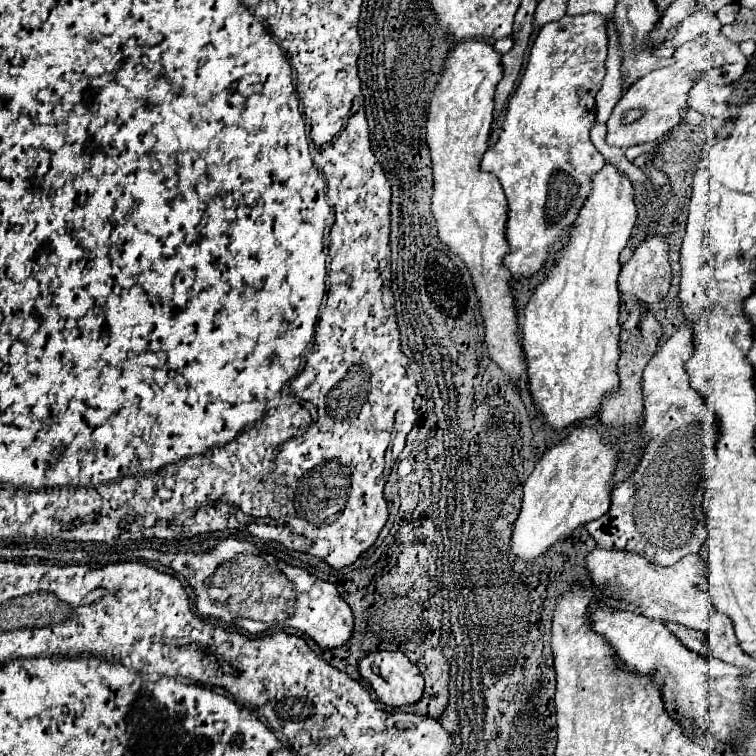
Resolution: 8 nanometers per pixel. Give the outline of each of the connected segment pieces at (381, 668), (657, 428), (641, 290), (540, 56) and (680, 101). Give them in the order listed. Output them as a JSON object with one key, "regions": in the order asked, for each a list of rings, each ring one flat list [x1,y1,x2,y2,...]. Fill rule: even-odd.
{"regions":[[[367,652,359,660,359,674,371,684,377,698,387,706,405,706,413,704,423,694,423,676,415,664,403,652]],[[687,322,655,352,643,372,643,440,641,460,635,466,633,474,613,486,611,490,611,508,597,520,587,524,589,534,595,538,599,548,613,548,623,552,635,552,645,556,653,566,673,566,687,554,699,552,705,538,705,512,703,512,703,494,705,494,705,476,703,464,713,452,719,438,717,416,709,408,703,396,695,392,689,384,689,374,685,372,685,362,693,356,693,326]],[[661,236,643,240,635,248,633,256,621,266,621,274,619,274,619,282,617,282,619,292,629,294,645,304,655,304,655,302,663,300,671,288,671,268,669,268,669,260,667,260,667,250,669,250,669,244]],[[563,16,557,22,545,24,535,38,519,88,509,98,509,108,499,140,491,150,485,152,481,160,481,170,493,172,497,176,509,204,505,234,509,254,505,254,503,266,511,272,513,280,529,278,545,268,549,252,565,240,579,216,579,210,589,198,593,176,605,166,603,154,597,152,589,138,589,130,595,122,595,94,599,92,601,80,605,76,605,58,607,34,603,16]],[[719,34,717,36,699,36,699,38,679,46,675,58,677,58,677,62,673,66,649,72,647,76,639,78,635,84,631,84,627,88,623,98,613,108,611,118,607,120,607,138,605,138,605,142,609,146,629,148,629,146,649,144,649,142,661,140,667,132,671,132,681,122,679,112,683,108,687,108,687,92,691,88,693,72,711,70,711,68,727,68,729,70,729,82,731,82,731,80,737,80,745,72,747,62,749,62,741,54,741,50,739,50,739,46,735,42,731,42,731,40,727,40,725,36,719,36],[629,110,641,110,643,114,635,122,625,124,623,118,625,118,625,114]]]}

